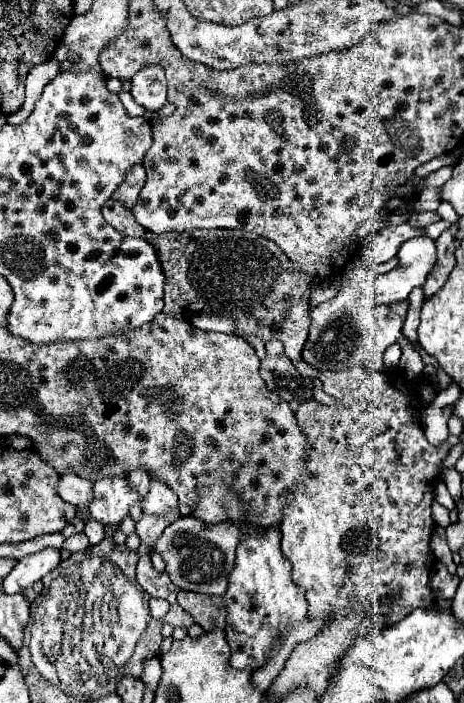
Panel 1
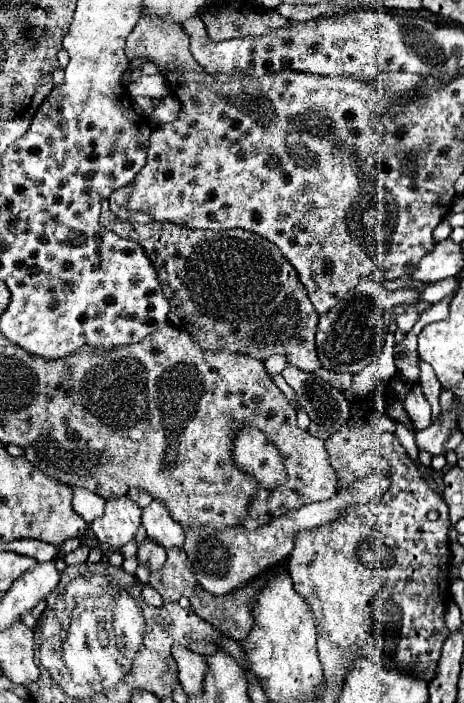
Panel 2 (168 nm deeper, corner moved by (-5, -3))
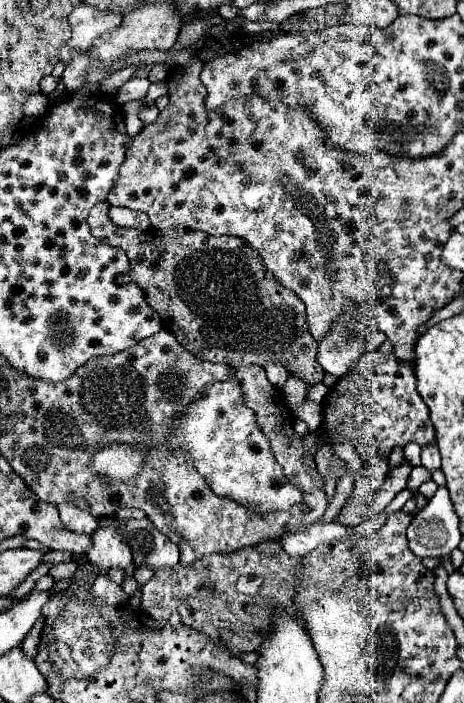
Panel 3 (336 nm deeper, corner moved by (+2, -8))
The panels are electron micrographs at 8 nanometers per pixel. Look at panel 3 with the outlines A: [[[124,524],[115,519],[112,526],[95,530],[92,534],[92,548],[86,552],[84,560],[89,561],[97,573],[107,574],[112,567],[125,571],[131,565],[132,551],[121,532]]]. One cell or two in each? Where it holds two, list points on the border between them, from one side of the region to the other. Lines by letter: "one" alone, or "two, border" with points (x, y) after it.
A: one

